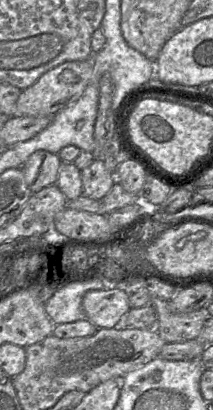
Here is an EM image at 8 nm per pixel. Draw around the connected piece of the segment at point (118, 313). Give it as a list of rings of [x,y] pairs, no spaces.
[[[116,286],[109,290],[90,290],[83,299],[86,318],[100,328],[115,328],[122,325],[131,306],[129,294]]]

